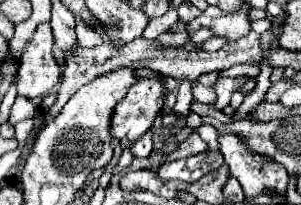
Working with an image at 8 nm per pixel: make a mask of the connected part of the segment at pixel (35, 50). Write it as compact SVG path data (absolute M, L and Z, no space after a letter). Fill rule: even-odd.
M39 24L33 38L25 44L19 62L17 96L39 98L51 92L59 80L59 66L51 54L53 34L49 24Z

